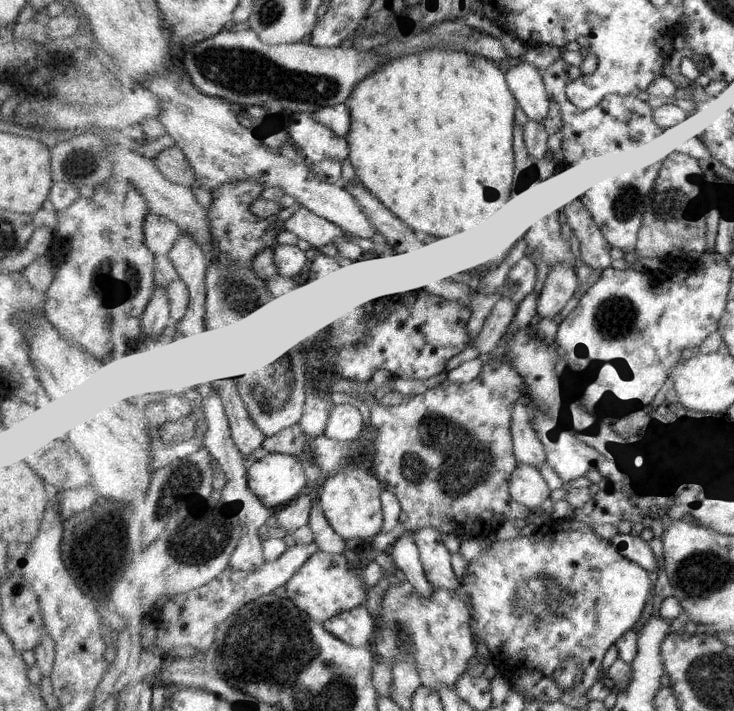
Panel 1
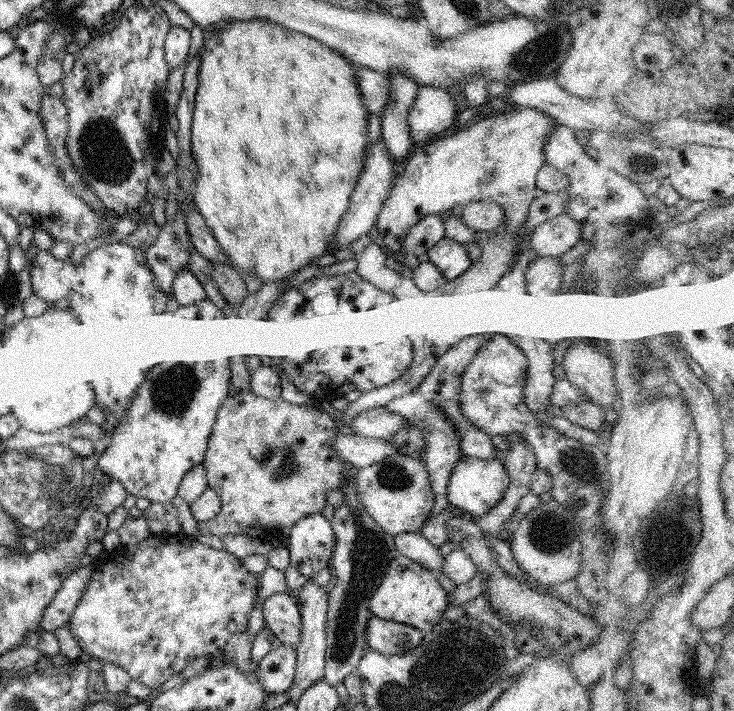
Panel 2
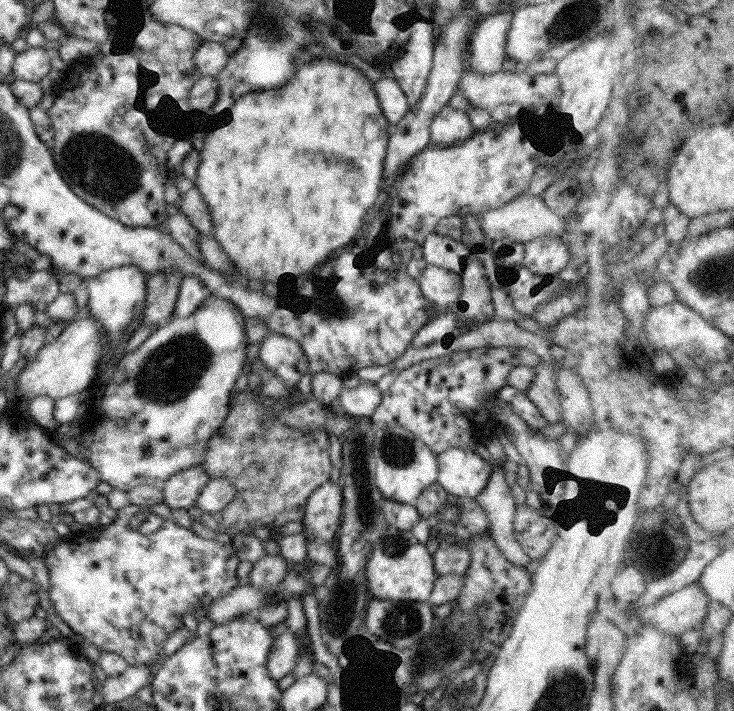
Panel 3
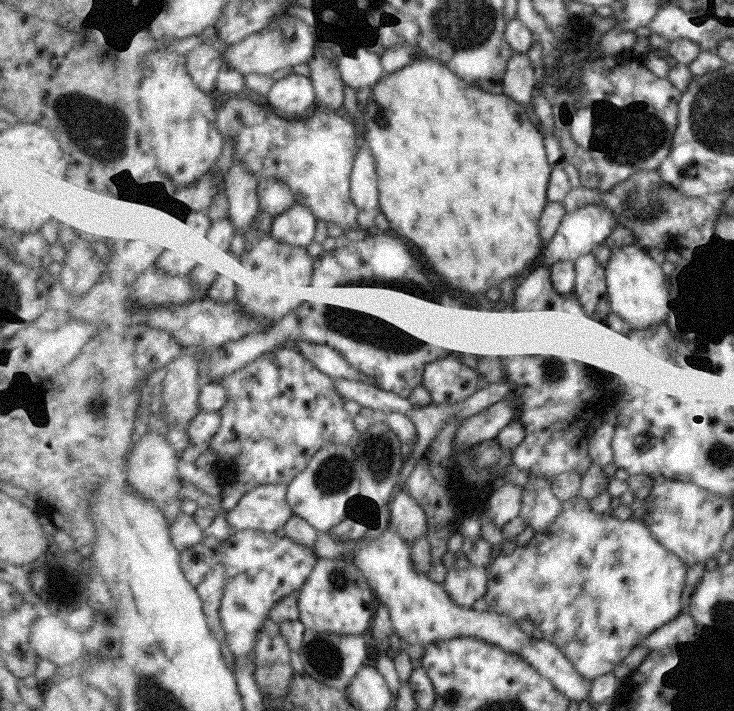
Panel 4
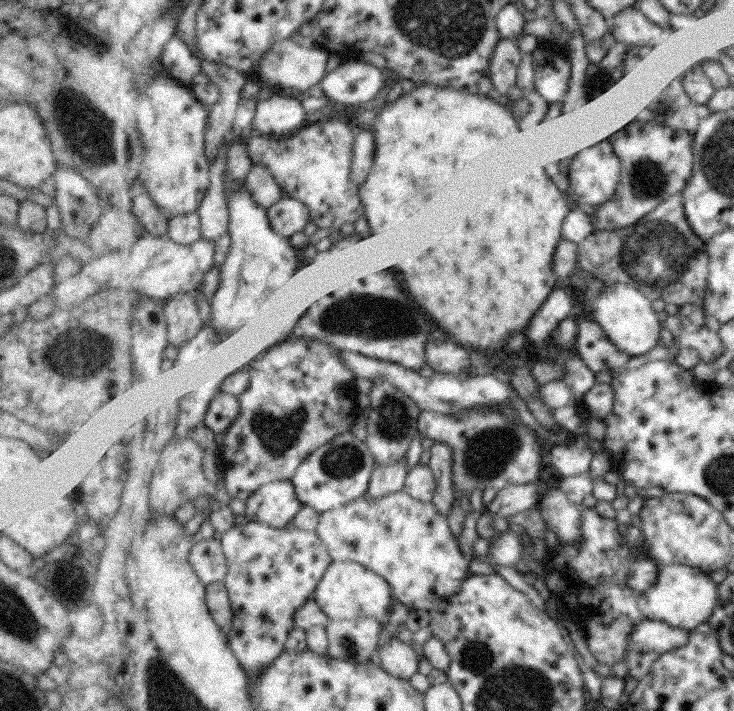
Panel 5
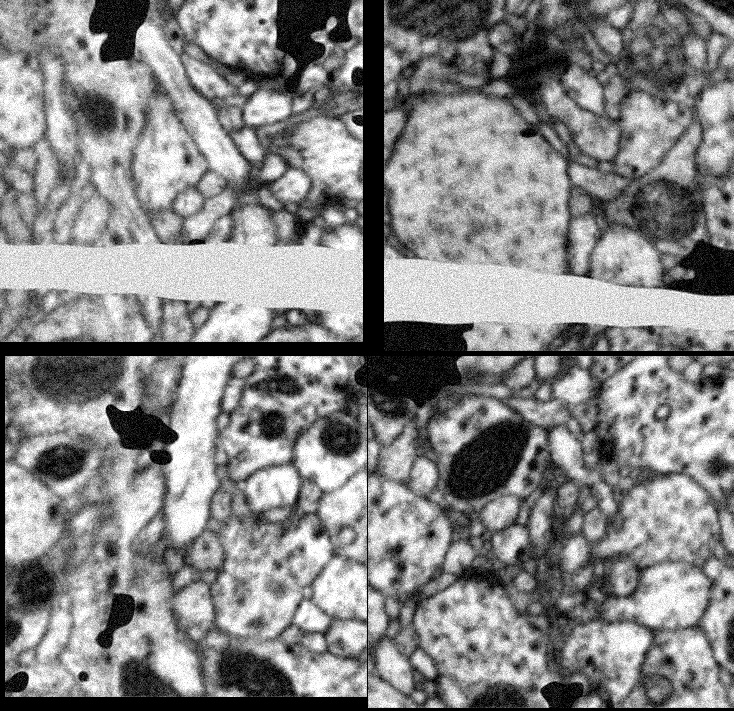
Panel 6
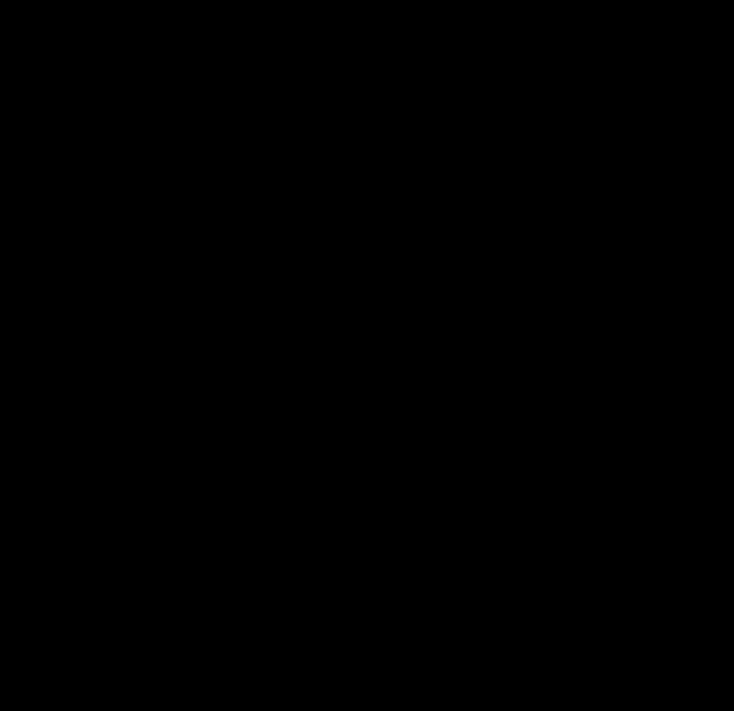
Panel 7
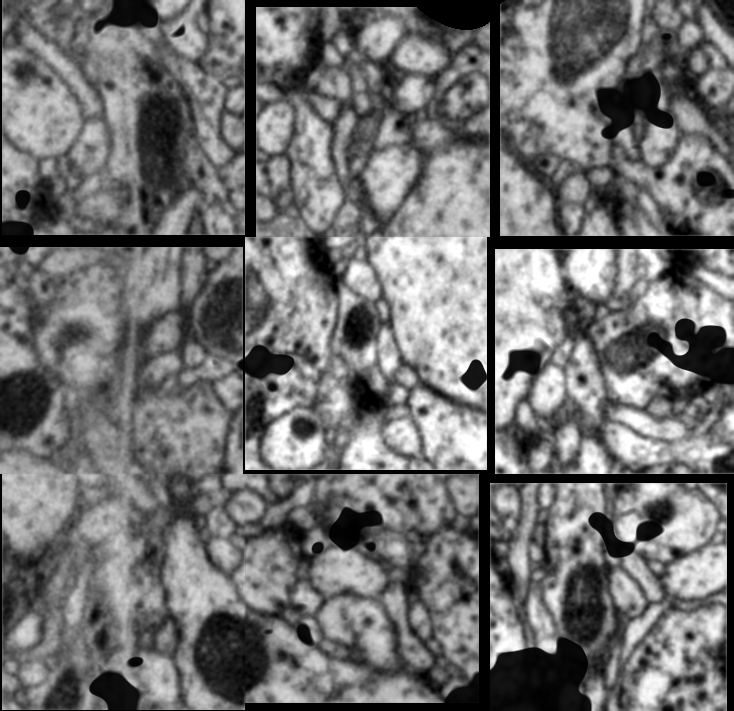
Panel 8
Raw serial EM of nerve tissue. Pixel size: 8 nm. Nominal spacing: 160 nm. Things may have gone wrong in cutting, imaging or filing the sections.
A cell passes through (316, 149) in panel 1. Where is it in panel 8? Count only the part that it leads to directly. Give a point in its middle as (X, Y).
(275, 129)

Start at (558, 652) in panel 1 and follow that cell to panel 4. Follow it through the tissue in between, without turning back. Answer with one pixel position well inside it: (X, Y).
(603, 589)

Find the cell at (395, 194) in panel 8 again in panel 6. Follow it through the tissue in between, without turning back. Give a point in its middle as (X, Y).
(321, 146)

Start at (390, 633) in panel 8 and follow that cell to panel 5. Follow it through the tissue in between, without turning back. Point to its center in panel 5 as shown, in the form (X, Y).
(358, 640)

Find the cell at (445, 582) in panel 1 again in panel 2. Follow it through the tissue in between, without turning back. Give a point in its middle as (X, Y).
(309, 545)

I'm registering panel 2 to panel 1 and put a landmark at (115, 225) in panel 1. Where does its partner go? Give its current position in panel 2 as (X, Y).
(605, 224)

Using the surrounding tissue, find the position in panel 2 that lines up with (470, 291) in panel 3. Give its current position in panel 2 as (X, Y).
(469, 279)

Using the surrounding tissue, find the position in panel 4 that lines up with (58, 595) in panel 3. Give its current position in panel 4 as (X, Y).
(663, 594)

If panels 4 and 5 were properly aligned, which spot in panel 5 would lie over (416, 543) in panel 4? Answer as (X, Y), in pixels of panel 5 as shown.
(435, 521)

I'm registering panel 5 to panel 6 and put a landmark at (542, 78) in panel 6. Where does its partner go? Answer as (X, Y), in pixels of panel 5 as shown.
(529, 89)

